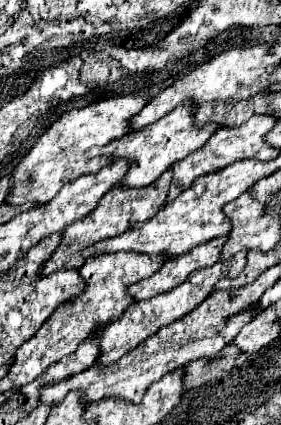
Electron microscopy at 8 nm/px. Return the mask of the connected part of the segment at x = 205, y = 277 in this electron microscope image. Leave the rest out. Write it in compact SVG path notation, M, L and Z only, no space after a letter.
M238 252L234 254L230 260L220 260L218 264L210 266L210 268L202 268L202 270L196 270L186 282L182 282L178 288L170 290L170 292L164 292L164 294L158 294L150 300L142 300L142 302L134 302L120 320L108 324L102 332L98 332L98 348L100 348L100 354L98 354L98 360L94 362L94 366L108 366L108 364L114 364L118 358L122 358L126 352L134 350L140 342L144 342L148 336L152 336L158 328L162 326L168 326L176 320L180 320L182 316L186 316L188 312L192 312L212 290L212 286L222 280L224 276L228 278L236 278L238 272L242 272L246 264L246 252Z

